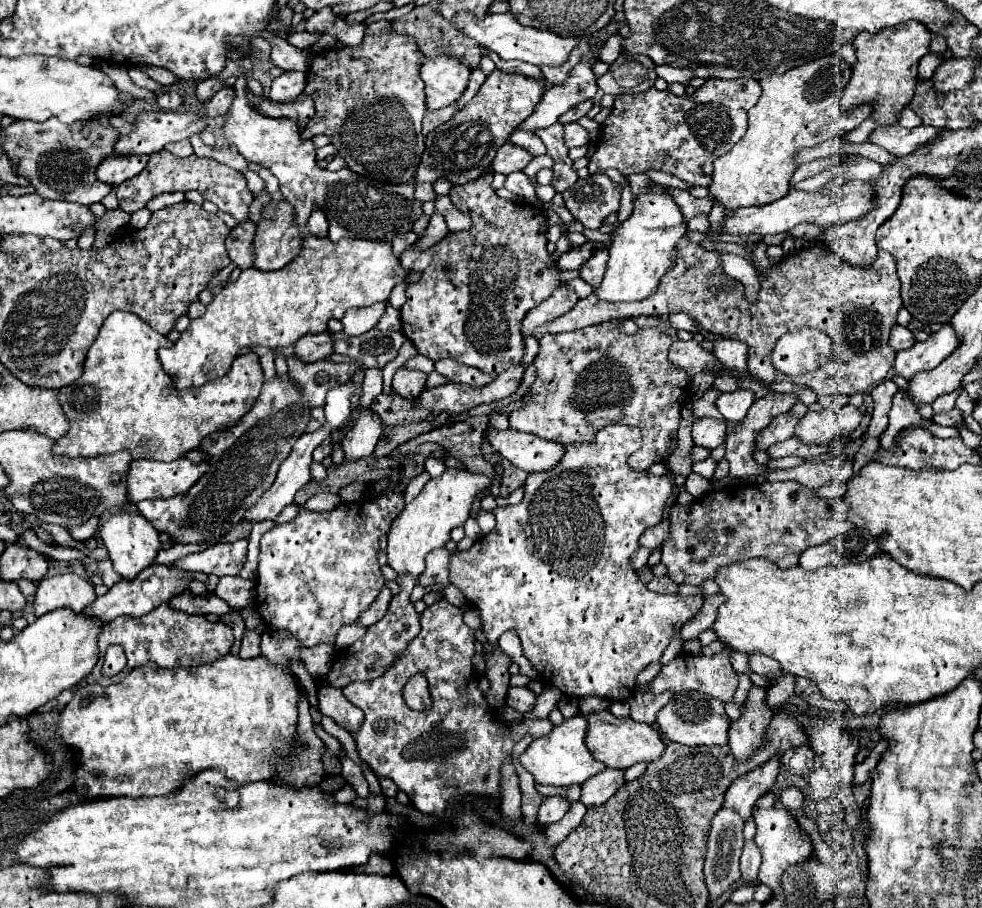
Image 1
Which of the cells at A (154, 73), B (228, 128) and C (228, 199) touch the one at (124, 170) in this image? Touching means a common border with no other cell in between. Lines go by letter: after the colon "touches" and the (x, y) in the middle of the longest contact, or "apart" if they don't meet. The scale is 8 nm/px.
A: apart
B: apart
C: touches (136, 175)

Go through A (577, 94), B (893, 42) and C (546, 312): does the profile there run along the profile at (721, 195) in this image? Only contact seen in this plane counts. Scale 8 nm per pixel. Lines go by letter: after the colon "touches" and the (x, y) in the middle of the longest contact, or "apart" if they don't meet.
A: apart
B: touches (857, 106)
C: apart

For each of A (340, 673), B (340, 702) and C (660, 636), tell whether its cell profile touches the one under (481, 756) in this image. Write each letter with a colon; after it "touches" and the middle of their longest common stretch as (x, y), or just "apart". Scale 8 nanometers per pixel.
A: touches (394, 663)
B: touches (354, 706)
C: touches (489, 704)

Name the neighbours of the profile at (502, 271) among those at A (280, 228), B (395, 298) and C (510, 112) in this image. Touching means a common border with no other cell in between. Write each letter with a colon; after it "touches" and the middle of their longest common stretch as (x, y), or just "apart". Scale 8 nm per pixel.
A: apart
B: touches (405, 295)
C: touches (471, 180)

